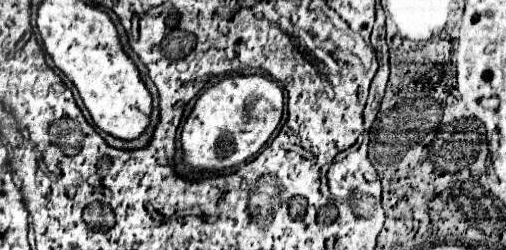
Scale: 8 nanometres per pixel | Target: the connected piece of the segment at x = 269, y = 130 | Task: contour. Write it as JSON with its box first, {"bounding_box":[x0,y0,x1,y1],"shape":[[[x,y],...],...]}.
{"bounding_box":[181,74,283,170],"shape":[[[237,74],[223,78],[197,98],[183,126],[181,144],[187,164],[201,170],[223,170],[239,166],[263,148],[263,144],[275,132],[281,114],[283,90],[275,80],[259,74]]]}

